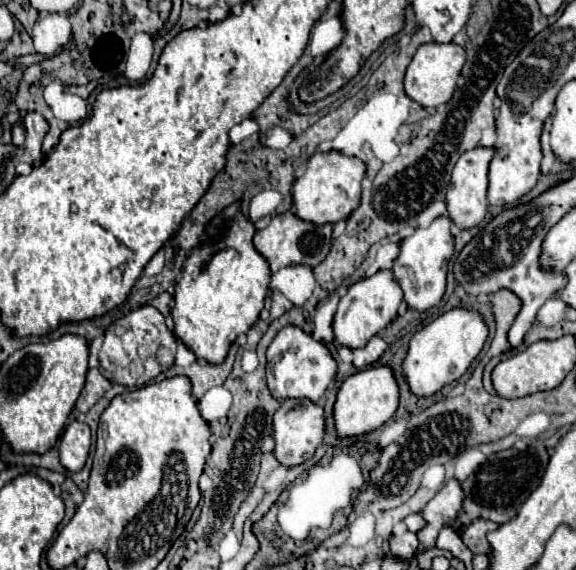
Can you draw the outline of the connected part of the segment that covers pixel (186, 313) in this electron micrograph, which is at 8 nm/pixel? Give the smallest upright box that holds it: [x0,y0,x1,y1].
[173,205,269,365]

